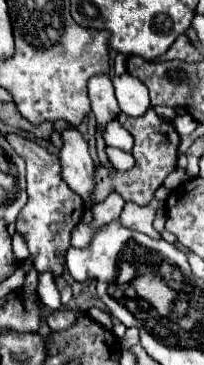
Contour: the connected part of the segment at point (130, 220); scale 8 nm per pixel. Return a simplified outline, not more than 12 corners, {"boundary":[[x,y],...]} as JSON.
{"boundary":[[127,202],[119,222],[129,230],[159,238],[151,226],[161,202]]}

